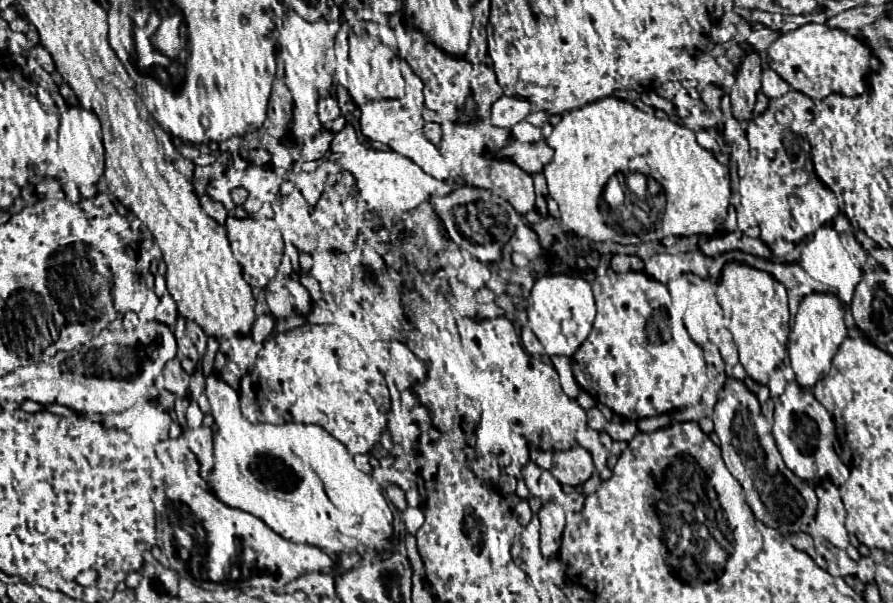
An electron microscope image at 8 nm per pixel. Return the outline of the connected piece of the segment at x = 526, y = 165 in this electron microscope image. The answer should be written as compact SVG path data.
M544 139L534 143L512 143L508 149L494 151L496 157L506 157L524 173L542 173L544 167L552 161L552 149Z

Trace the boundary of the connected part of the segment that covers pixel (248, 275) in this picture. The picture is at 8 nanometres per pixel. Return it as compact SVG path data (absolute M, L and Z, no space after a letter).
M228 217L224 225L228 231L228 239L230 239L234 257L238 259L238 263L242 267L244 279L250 283L250 287L266 287L272 281L272 277L276 275L278 263L282 259L282 237L280 237L280 231L278 231L274 219Z

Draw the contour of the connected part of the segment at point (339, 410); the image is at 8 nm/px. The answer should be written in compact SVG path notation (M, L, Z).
M306 323L302 329L276 333L264 343L252 371L240 379L240 389L236 395L240 399L240 413L250 425L316 423L342 441L352 455L366 455L380 441L380 437L386 435L386 423L390 419L386 381L384 371L378 369L368 355L360 351L360 347L336 325L324 327Z

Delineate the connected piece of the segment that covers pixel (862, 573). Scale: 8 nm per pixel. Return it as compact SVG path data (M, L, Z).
M860 557L858 561L858 579L860 581L872 581L874 579L874 571L876 571L876 563L870 557Z

